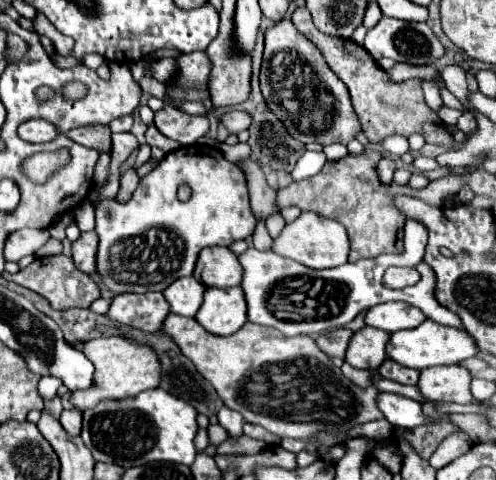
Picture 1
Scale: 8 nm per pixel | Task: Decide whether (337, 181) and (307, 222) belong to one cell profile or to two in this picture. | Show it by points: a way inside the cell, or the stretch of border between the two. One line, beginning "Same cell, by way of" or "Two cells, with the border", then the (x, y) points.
Two cells, with the border (302, 212), (316, 212), (319, 216), (336, 220), (345, 227), (350, 242), (348, 261)

